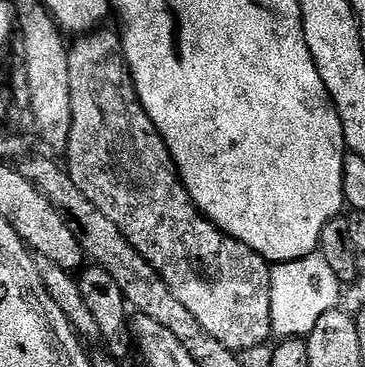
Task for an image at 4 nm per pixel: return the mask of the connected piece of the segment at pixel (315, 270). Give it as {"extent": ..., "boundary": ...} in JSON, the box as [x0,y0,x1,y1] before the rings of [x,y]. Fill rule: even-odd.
{"extent":[270,251,340,338],"boundary":[[[315,251],[295,261],[283,261],[270,270],[272,283],[272,333],[275,338],[309,337],[312,327],[328,311],[339,308],[340,283],[332,267]]]}

